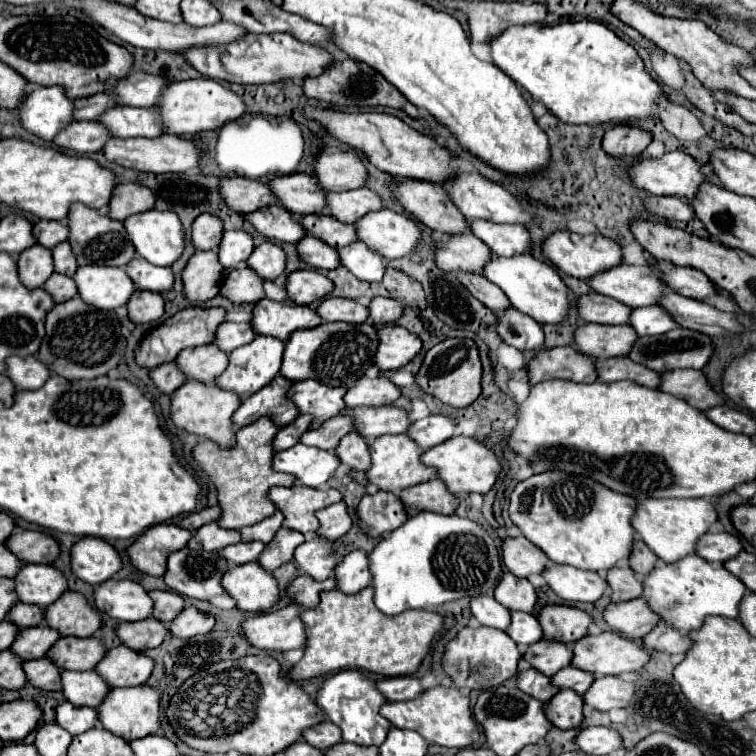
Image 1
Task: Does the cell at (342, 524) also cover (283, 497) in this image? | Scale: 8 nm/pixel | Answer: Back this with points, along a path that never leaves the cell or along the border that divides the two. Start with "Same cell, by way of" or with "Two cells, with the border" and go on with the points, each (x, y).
Two cells, with the border (316, 533), (320, 528), (318, 511), (324, 510), (327, 506), (343, 500)

